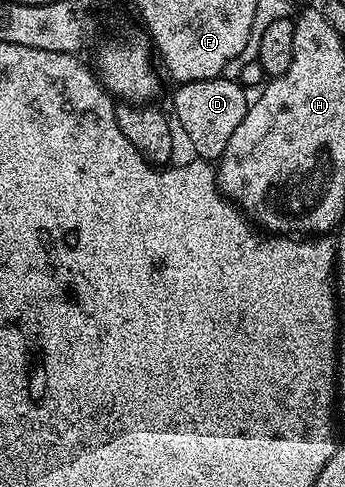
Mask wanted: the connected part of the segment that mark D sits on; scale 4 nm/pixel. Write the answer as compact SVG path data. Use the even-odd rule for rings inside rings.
M230 75L184 81L177 88L174 93L174 113L172 112L177 128L180 133L182 128L183 135L190 140L195 158L211 163L217 162L224 155L236 127L244 123L244 115L250 110L247 90L238 79L233 76L230 78Z

